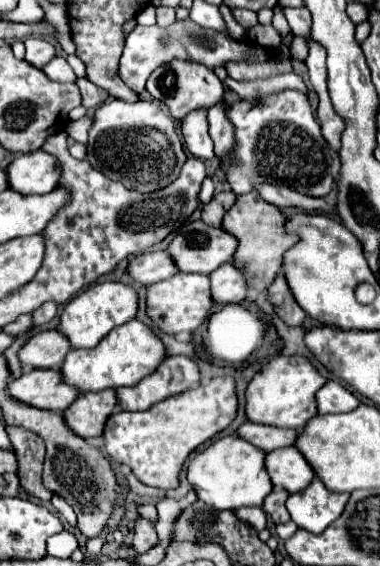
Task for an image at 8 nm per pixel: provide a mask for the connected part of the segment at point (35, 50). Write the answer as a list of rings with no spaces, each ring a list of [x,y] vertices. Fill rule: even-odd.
[[[27,37],[25,39],[25,47],[27,47],[27,55],[25,61],[37,63],[35,67],[41,69],[41,65],[45,65],[51,57],[55,57],[55,49],[49,41],[41,39],[41,37]],[[41,63],[41,65],[39,65]]]

